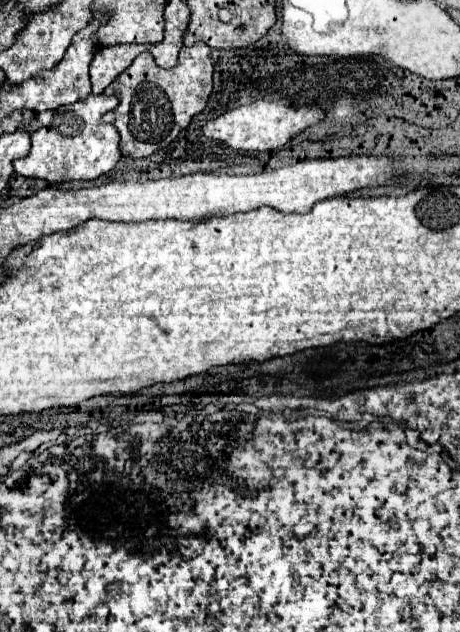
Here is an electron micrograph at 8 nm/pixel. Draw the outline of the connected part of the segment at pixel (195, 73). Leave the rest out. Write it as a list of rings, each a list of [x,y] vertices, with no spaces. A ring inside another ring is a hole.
[[[203,42],[181,48],[177,66],[163,70],[149,52],[143,52],[115,82],[111,82],[111,86],[107,86],[105,94],[117,96],[119,106],[107,112],[103,122],[119,130],[123,156],[143,158],[169,146],[177,134],[189,126],[191,118],[207,106],[207,98],[213,90],[213,60],[209,54],[211,48]]]

